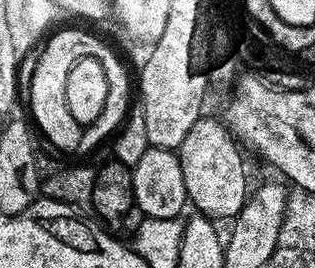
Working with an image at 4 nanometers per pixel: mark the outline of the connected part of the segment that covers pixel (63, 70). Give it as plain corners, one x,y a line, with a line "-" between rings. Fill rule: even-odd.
68,27
60,31
44,47
44,52
36,59
32,67
32,76
28,79
28,107
32,110
31,122
35,130
40,131
60,151
76,151
80,139
84,136
84,127
70,114
66,105
66,77
70,77
70,69
80,59
94,57
98,61
113,58
114,52
103,43
96,35
88,31
75,31
-
36,122
36,123
35,123
-
40,130
40,131
39,131

